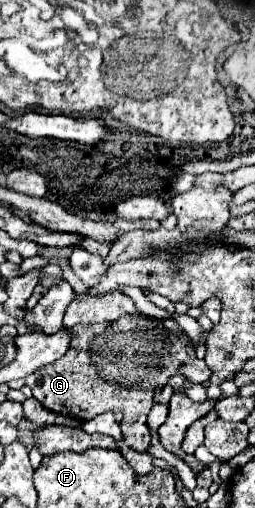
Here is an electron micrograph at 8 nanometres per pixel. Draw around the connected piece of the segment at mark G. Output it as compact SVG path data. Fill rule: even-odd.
M125 314L119 318L119 322L105 322L105 324L77 324L71 328L71 348L67 354L47 366L41 366L37 372L29 374L25 378L25 384L33 390L33 396L51 412L75 416L79 420L91 420L97 414L119 410L123 414L121 427L124 442L137 450L143 452L149 448L151 442L151 430L147 428L147 414L153 406L153 392L157 386L165 386L171 376L185 376L193 384L203 384L211 378L211 370L203 360L195 356L195 348L185 332L171 332L165 328L163 318L153 316L133 316Z

